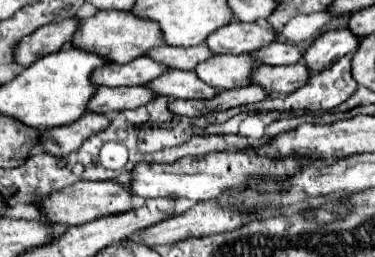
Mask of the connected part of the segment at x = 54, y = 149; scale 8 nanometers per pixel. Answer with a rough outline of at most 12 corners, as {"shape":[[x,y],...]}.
{"shape":[[86,112],[80,120],[42,132],[46,152],[66,156],[110,118]]}

